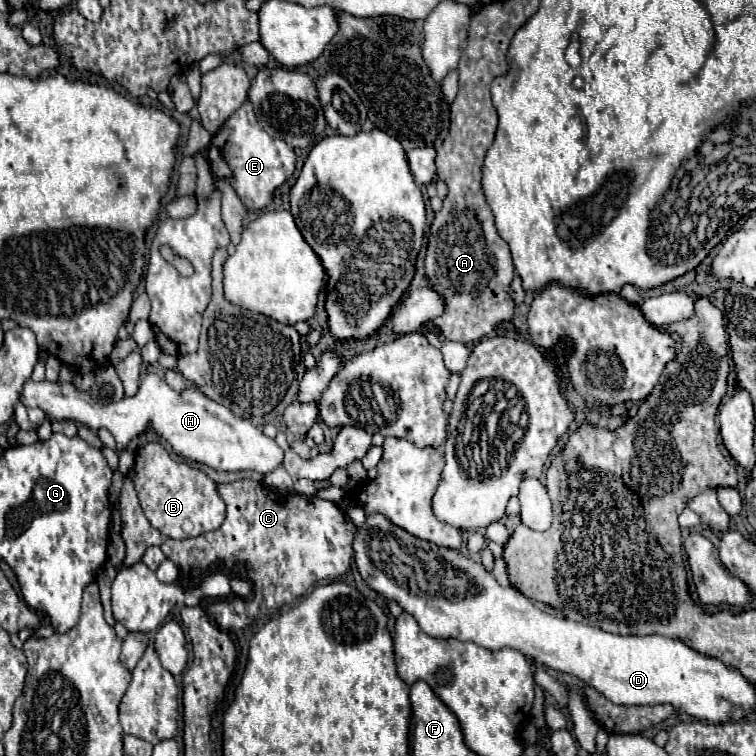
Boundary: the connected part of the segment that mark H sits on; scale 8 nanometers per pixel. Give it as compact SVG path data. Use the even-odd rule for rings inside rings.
M148 373L142 379L140 389L134 397L124 397L122 401L110 405L96 403L88 393L76 389L72 381L28 381L22 389L20 401L26 407L40 407L48 417L58 421L72 419L76 423L88 425L94 431L106 427L114 435L118 449L124 449L136 435L140 435L150 421L156 435L168 441L178 455L190 461L204 463L216 471L250 469L266 475L280 467L284 461L284 451L276 445L276 441L272 437L266 437L248 419L236 417L228 407L204 397L204 393L194 387L176 393L156 373Z

